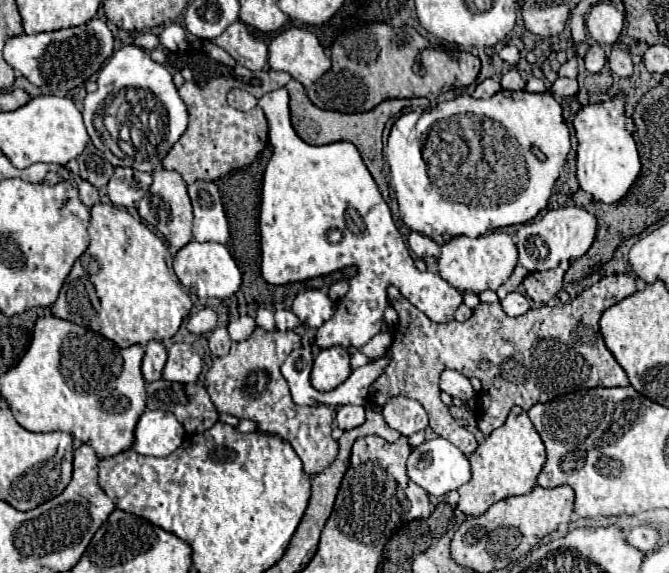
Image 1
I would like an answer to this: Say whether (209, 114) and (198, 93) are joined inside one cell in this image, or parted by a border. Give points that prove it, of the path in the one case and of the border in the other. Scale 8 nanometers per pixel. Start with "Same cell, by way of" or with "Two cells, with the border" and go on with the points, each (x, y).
Same cell, by way of (205, 109)

